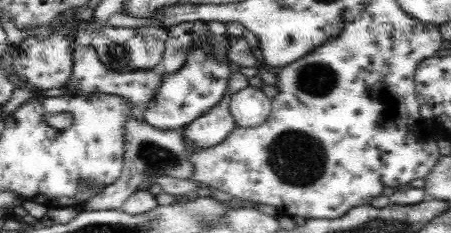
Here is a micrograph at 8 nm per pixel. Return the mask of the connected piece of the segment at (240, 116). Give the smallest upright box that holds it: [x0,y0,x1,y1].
[230,86,272,128]

